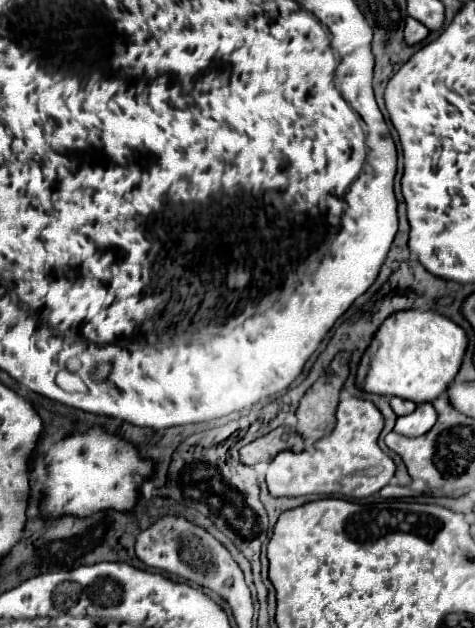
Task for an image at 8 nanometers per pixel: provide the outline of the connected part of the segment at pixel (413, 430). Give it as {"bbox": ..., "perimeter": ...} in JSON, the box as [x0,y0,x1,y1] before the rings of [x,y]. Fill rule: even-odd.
{"bbox":[395,402,437,438],"perimeter":[[[427,402],[427,404],[419,404],[415,408],[415,412],[407,414],[407,416],[399,416],[397,424],[395,424],[395,432],[415,438],[415,436],[427,434],[435,426],[435,422],[437,422],[437,414],[435,414],[433,406]]]}

